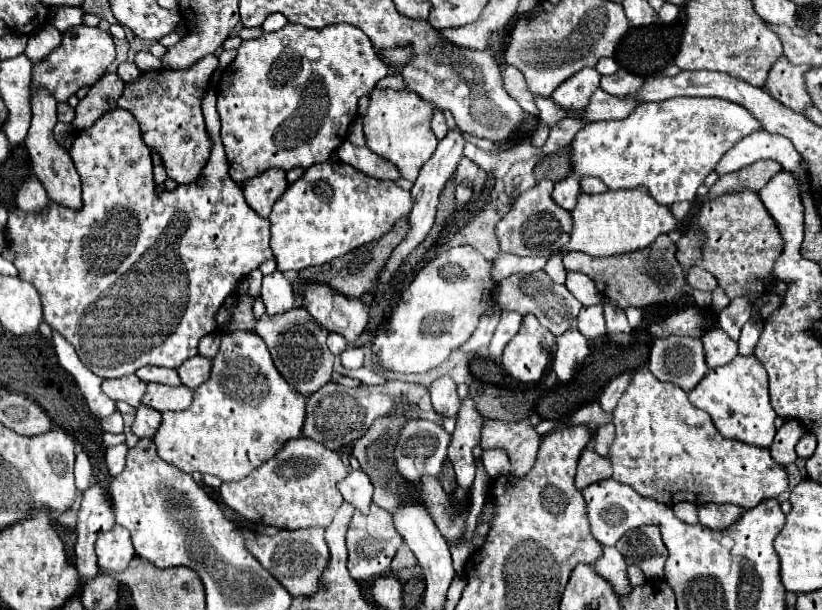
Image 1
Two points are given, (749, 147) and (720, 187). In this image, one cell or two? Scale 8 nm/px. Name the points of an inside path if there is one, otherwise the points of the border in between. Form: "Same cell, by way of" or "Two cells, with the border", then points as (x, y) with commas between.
Two cells, with the border (719, 177), (740, 170), (740, 168), (745, 168), (760, 160), (770, 159), (779, 162), (783, 169)

